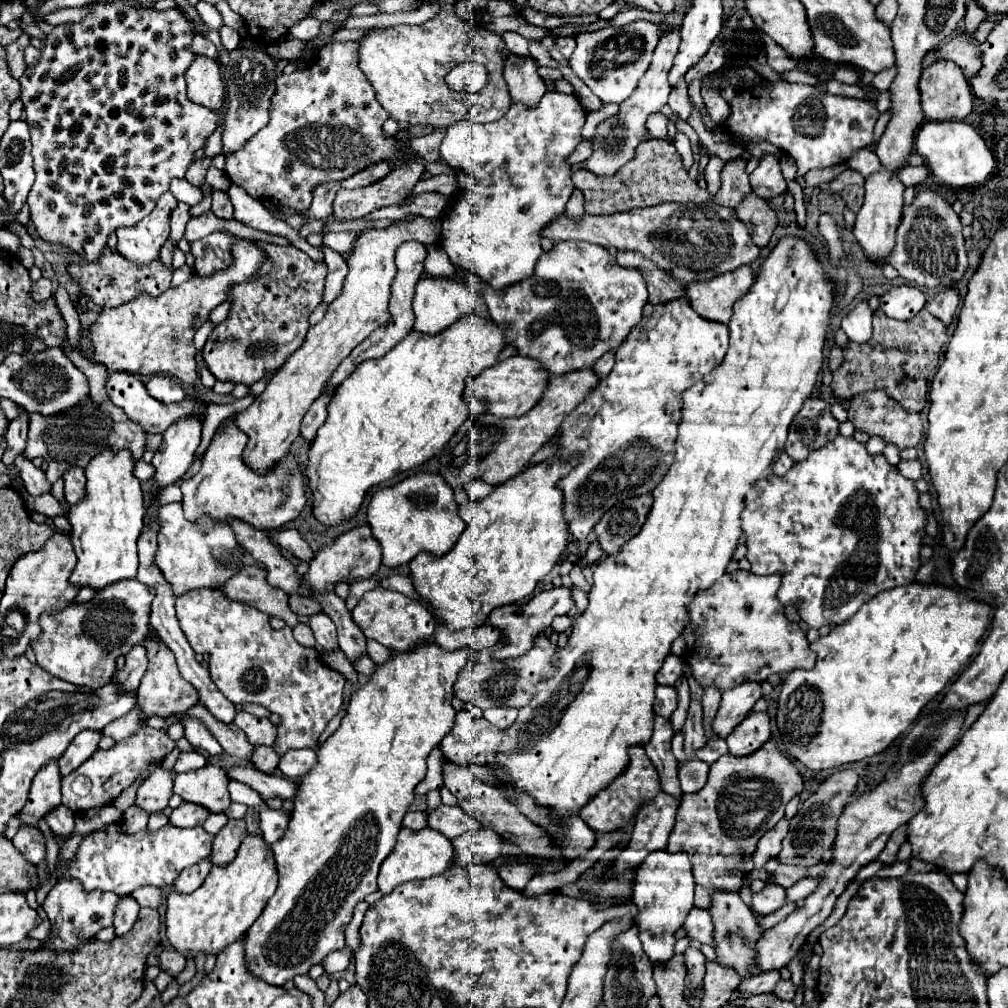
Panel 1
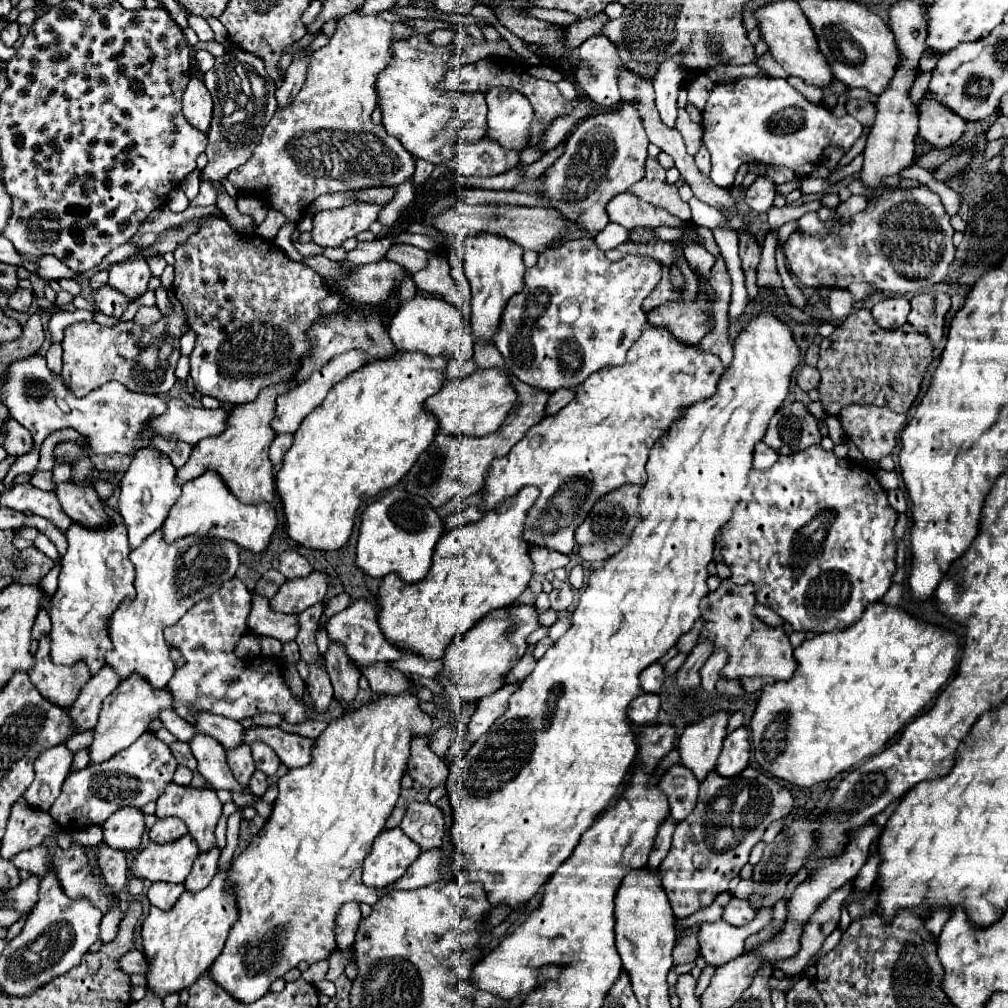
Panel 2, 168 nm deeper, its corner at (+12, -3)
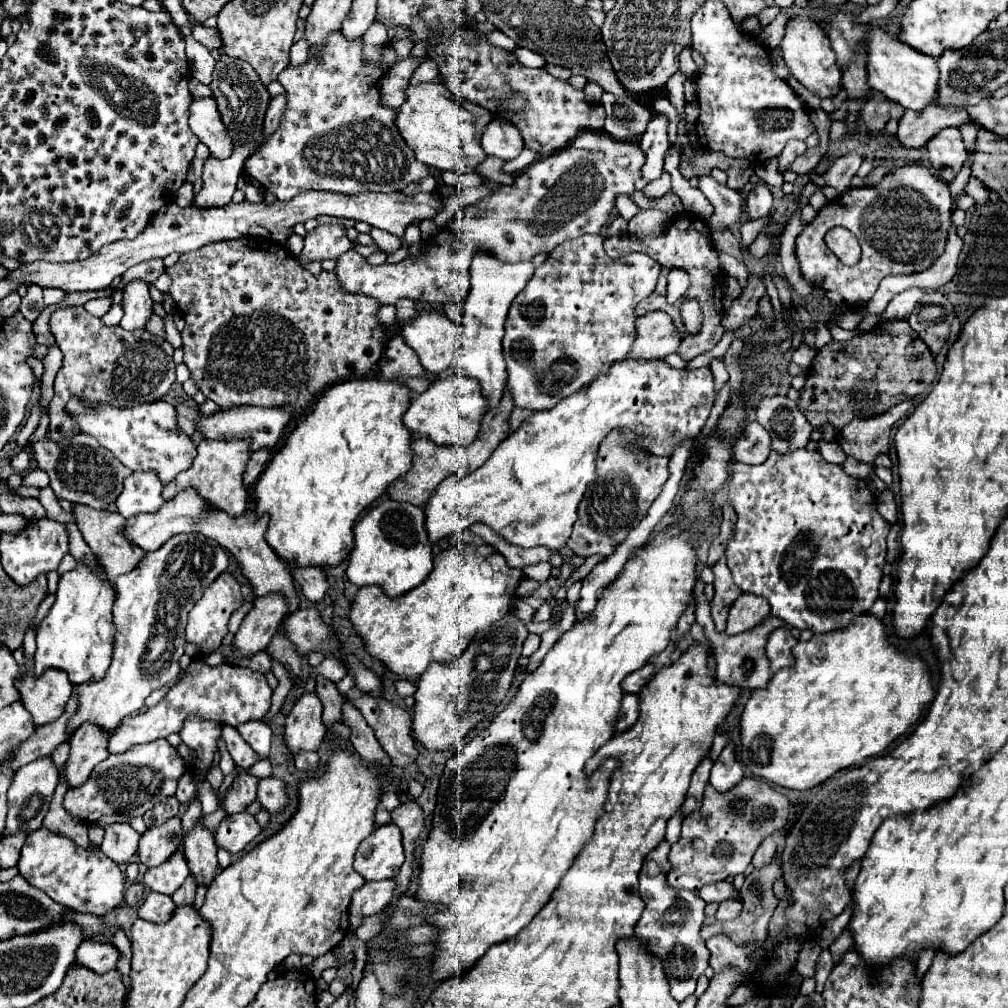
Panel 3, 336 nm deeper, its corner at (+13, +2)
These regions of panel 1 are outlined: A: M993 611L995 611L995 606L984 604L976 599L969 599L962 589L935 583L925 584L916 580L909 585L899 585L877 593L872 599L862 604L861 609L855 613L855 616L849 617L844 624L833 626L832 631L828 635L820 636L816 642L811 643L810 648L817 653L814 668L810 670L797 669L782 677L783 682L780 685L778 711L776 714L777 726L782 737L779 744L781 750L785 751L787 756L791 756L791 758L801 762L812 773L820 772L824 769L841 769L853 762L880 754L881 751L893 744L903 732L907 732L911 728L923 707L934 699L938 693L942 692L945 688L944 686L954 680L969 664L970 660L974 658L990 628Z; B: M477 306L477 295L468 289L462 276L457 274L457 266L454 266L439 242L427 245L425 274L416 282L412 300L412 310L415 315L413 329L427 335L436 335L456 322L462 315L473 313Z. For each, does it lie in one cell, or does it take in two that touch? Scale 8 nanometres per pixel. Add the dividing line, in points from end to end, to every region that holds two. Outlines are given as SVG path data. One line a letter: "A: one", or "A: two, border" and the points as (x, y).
A: one
B: two, border (425, 274), (442, 277), (457, 275)

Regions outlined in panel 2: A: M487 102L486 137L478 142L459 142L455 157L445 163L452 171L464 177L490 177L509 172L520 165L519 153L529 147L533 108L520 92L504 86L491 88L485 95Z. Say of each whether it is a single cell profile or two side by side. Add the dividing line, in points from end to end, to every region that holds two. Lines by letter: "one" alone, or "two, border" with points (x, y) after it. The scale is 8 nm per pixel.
A: two, border (486, 137), (494, 139), (506, 150), (516, 150), (519, 152)

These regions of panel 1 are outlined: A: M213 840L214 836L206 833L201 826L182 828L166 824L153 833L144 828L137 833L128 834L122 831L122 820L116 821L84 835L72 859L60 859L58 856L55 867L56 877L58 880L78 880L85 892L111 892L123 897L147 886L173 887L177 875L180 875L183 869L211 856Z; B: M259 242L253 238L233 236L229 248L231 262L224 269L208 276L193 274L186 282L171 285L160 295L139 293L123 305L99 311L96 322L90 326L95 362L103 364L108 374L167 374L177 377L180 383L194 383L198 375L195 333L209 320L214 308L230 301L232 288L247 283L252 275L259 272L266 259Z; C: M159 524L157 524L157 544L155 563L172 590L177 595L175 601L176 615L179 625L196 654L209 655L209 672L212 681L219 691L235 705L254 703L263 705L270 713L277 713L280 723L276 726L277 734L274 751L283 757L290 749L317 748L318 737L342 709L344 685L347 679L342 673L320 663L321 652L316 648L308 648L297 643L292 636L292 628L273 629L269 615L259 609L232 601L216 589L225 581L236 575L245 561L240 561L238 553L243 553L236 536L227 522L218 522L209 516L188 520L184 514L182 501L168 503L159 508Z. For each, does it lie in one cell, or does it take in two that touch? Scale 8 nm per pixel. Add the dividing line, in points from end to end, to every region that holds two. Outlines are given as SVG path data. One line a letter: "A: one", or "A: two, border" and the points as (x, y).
A: one
B: one
C: two, border (215, 589), (211, 587), (196, 587), (186, 590), (177, 596)

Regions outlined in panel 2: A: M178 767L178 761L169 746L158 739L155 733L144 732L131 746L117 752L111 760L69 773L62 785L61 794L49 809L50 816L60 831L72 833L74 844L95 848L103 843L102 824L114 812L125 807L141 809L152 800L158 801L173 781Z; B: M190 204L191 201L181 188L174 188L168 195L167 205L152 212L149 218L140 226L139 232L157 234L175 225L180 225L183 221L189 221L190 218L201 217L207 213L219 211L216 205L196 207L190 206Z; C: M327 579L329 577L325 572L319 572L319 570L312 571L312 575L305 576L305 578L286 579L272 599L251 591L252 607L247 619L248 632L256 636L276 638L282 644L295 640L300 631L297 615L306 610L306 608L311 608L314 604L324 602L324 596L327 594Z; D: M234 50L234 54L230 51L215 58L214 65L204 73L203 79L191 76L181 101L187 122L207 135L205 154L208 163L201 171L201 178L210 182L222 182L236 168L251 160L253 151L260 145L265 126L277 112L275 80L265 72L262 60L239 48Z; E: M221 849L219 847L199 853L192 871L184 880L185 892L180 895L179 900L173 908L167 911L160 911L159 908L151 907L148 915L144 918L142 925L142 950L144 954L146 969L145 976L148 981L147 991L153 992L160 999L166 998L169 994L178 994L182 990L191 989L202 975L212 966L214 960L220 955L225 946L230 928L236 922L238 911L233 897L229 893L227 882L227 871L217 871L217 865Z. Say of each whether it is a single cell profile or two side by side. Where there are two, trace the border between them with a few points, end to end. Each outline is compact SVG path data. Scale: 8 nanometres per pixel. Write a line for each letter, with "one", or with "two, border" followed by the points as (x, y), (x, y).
A: two, border (101, 826), (97, 824), (89, 825), (72, 833)
B: two, border (166, 207), (173, 212), (180, 212), (189, 207)
C: two, border (269, 599), (268, 606), (273, 611), (296, 615)
D: two, border (203, 79), (203, 85), (211, 95), (212, 101), (212, 114), (207, 135)
E: two, border (217, 871), (202, 889), (194, 892), (185, 891)

